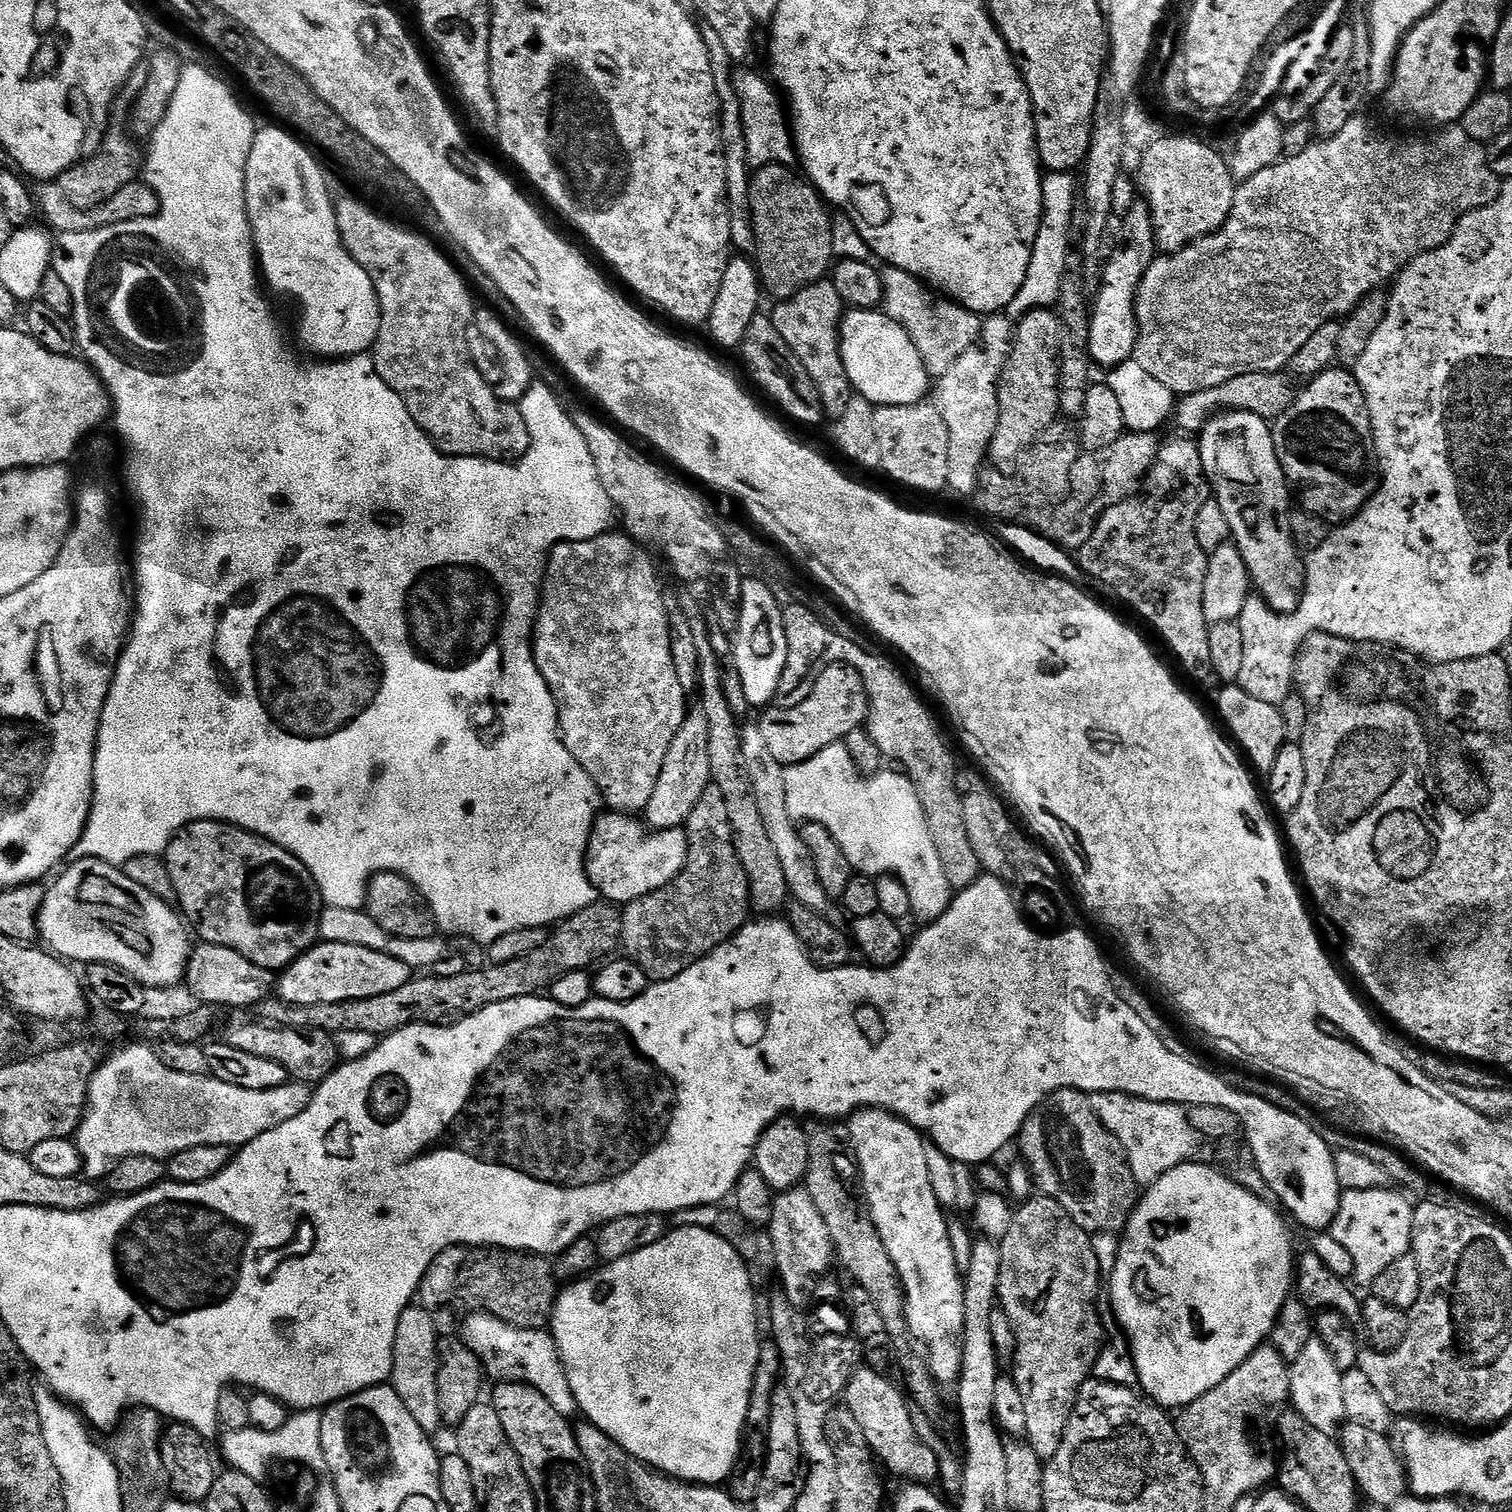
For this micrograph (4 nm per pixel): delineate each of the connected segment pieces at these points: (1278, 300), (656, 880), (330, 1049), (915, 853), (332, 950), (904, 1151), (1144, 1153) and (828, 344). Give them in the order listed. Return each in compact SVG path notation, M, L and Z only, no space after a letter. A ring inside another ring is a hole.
M1357 114L1338 130L1338 134L1327 137L1323 142L1314 142L1302 154L1284 156L1271 164L1266 170L1258 170L1254 178L1243 181L1236 189L1234 206L1230 210L1228 220L1216 232L1194 240L1191 244L1171 254L1157 255L1146 270L1142 282L1136 291L1136 339L1135 359L1142 370L1154 374L1162 386L1166 386L1177 397L1187 398L1195 392L1205 392L1211 388L1222 386L1242 374L1262 374L1287 369L1295 361L1296 355L1318 334L1322 326L1347 317L1348 313L1360 301L1366 299L1371 292L1383 289L1384 283L1391 281L1409 262L1424 252L1442 246L1448 240L1444 236L1444 202L1436 200L1434 188L1430 190L1428 182L1448 178L1452 170L1456 150L1454 136L1458 134L1458 126L1444 126L1437 136L1412 136L1409 140L1399 140L1396 136L1383 136L1372 129L1363 115Z
M617 810L605 811L597 815L596 824L590 834L588 852L584 855L584 869L590 882L596 887L597 893L605 901L611 901L617 906L623 906L667 886L664 880L671 882L668 876L672 872L683 870L680 864L686 866L688 855L684 853L684 841L688 836L680 836L679 828L650 830L643 819L635 815Z
M236 1020L222 1036L223 1043L229 1044L234 1050L242 1050L246 1054L258 1054L258 1058L270 1058L270 1062L278 1062L278 1066L282 1066L288 1071L289 1077L296 1082L307 1082L309 1085L315 1086L330 1075L341 1063L342 1055L336 1049L337 1037L329 1032L323 1032L318 1029L298 1029L298 1028L281 1028L275 1024L257 1022L252 1020Z
M843 743L831 744L806 762L785 767L786 806L793 820L826 826L826 830L830 830L838 846L842 846L842 852L846 854L850 866L857 873L873 878L891 875L899 879L910 896L911 915L924 920L920 922L931 922L948 909L954 889L944 877L942 858L938 858L932 828L922 810L922 802L918 798L916 787L907 775L896 772L881 770L875 775L861 775Z
M322 940L281 971L276 980L276 996L294 1005L372 998L404 986L413 974L414 970L402 960L386 953Z
M886 1108L859 1109L852 1113L848 1123L850 1126L847 1125L846 1130L858 1169L858 1180L864 1183L863 1203L904 1286L904 1320L908 1324L908 1332L916 1335L928 1347L926 1359L933 1378L941 1385L955 1385L963 1366L965 1277L955 1265L954 1249L948 1233L949 1217L944 1217L947 1216L945 1209L941 1208L938 1198L934 1198L934 1189L930 1187L930 1170L926 1166L929 1145L913 1124Z
M1098 1092L1091 1097L1094 1114L1122 1142L1128 1155L1128 1165L1137 1185L1151 1186L1158 1174L1166 1175L1179 1164L1187 1164L1196 1152L1198 1135L1188 1120L1188 1112L1178 1104L1163 1104L1128 1096L1124 1092Z
M828 278L819 280L788 300L779 301L775 307L770 312L774 326L815 382L825 413L832 418L846 414L846 406L854 395L854 389L840 353L840 321L844 318L846 302L835 283Z

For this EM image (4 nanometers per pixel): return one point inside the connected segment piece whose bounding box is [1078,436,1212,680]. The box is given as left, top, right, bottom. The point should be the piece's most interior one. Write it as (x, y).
(1145, 548)

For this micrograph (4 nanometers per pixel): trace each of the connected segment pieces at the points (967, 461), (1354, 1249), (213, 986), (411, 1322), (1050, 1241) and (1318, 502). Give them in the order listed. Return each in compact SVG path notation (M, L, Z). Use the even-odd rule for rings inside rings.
M992 314L983 321L980 339L946 374L942 374L934 384L934 403L946 422L950 434L950 462L948 463L948 488L971 497L976 490L976 480L982 471L980 463L988 456L988 447L994 438L994 430L1000 417L998 390L1000 373L1012 350L1014 324L1007 315Z
M1392 1186L1350 1189L1341 1195L1336 1217L1330 1225L1330 1239L1338 1242L1346 1254L1350 1254L1354 1262L1354 1280L1368 1286L1375 1285L1378 1274L1382 1274L1386 1266L1411 1253L1413 1209L1413 1201L1403 1191Z
M200 942L193 947L189 957L187 984L201 1005L213 1005L222 1010L248 1007L251 1009L269 999L274 988L274 972L271 968L254 966L254 962L250 962L250 958L242 958L238 950Z
M409 1306L402 1318L398 1318L390 1387L396 1391L398 1398L402 1398L402 1406L410 1410L414 1422L418 1422L424 1432L436 1434L444 1424L442 1414L438 1410L438 1349L442 1339L440 1340L439 1334L436 1333L436 1320L432 1316L435 1315L427 1308Z
M1036 1194L1023 1201L1019 1207L1015 1209L1015 1216L1010 1230L1007 1230L1006 1234L999 1237L998 1240L1000 1273L995 1280L996 1288L994 1292L998 1297L999 1307L1008 1316L1008 1320L1012 1323L1012 1329L1016 1335L1016 1355L1014 1357L1016 1372L1014 1372L1014 1379L1018 1393L1022 1394L1022 1400L1026 1406L1026 1441L1033 1448L1038 1458L1043 1462L1047 1462L1054 1458L1054 1454L1058 1454L1058 1446L1062 1446L1062 1438L1072 1413L1072 1406L1076 1403L1076 1393L1093 1375L1098 1362L1098 1354L1106 1340L1106 1337L1104 1337L1104 1324L1100 1321L1100 1308L1096 1305L1096 1299L1100 1296L1100 1256L1096 1253L1095 1246L1092 1245L1093 1237L1086 1230L1082 1230L1082 1226L1078 1226L1078 1222L1074 1222L1074 1218L1070 1218L1070 1214L1066 1214L1066 1210L1062 1210L1062 1206L1058 1206L1058 1202L1054 1202L1054 1198Z
M1329 366L1323 372L1315 373L1305 384L1308 385L1297 391L1292 405L1271 425L1278 462L1293 485L1301 484L1305 488L1303 507L1307 511L1329 521L1343 521L1355 516L1374 491L1374 476L1368 473L1368 467L1374 464L1374 449L1366 398L1355 375L1340 366Z

